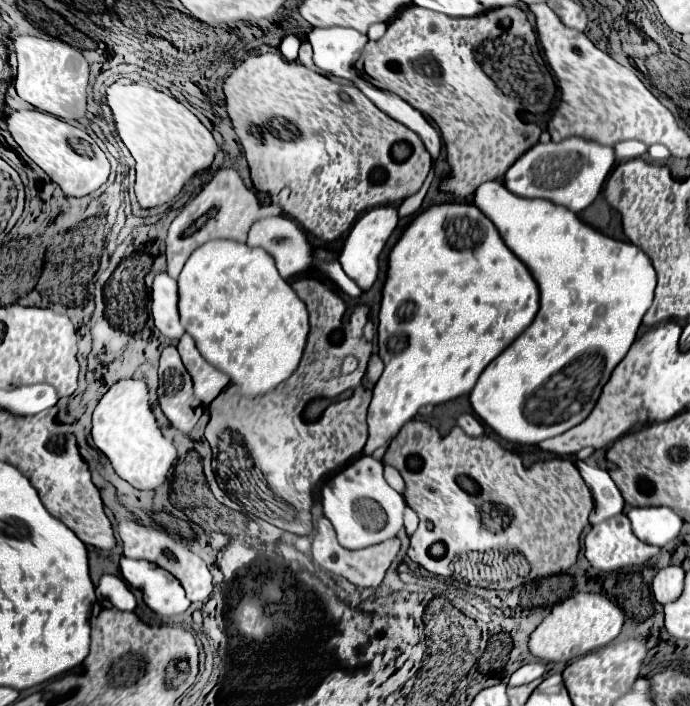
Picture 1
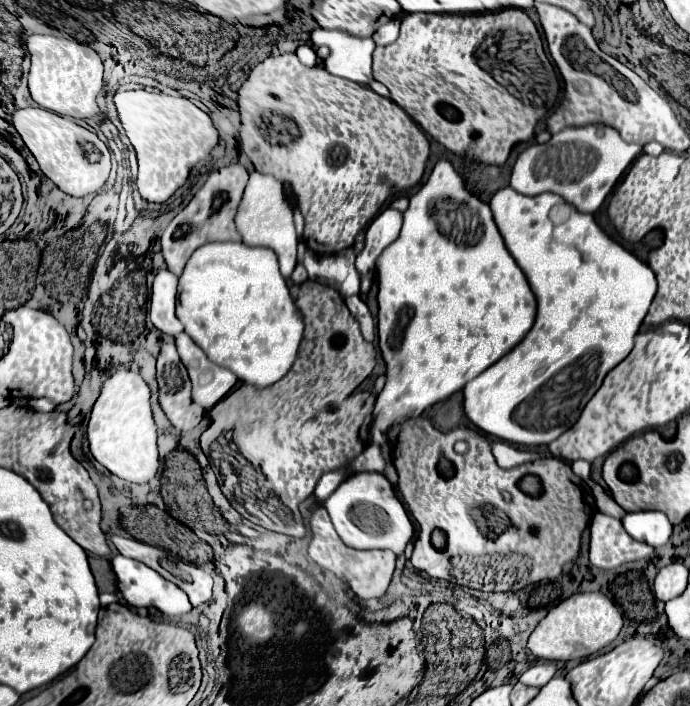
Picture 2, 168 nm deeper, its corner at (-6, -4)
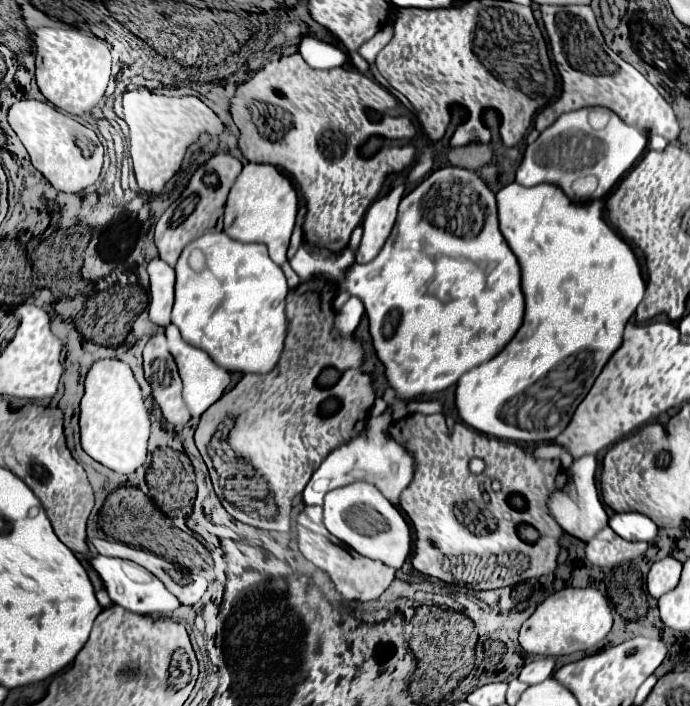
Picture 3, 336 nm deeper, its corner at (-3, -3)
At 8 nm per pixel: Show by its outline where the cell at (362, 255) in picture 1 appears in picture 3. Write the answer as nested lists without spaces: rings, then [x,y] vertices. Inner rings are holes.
[[[398,185],[394,187],[388,195],[376,199],[370,209],[366,211],[364,219],[362,219],[362,241],[356,249],[356,263],[368,263],[372,261],[382,245],[386,243],[390,231],[392,231],[392,225],[396,221],[396,209],[398,209],[398,203],[404,195],[404,185]]]

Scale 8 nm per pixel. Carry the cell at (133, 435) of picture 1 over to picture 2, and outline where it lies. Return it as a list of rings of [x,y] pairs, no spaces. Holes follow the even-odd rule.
[[[115,372],[103,384],[101,396],[91,410],[91,420],[87,428],[87,440],[93,458],[115,476],[133,484],[151,482],[159,474],[163,464],[157,448],[157,428],[151,414],[149,394],[149,386],[137,372]]]

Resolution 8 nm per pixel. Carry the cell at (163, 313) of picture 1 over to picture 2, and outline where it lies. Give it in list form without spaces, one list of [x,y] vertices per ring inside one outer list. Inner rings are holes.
[[[159,270],[151,288],[151,306],[149,318],[157,330],[169,336],[183,332],[183,324],[175,316],[177,302],[177,276],[169,270]]]

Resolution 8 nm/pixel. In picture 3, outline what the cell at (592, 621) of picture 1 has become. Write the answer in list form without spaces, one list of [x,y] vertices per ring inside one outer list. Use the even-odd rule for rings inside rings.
[[[566,587],[550,597],[546,597],[536,611],[524,621],[520,629],[520,645],[524,651],[544,657],[556,657],[556,655],[568,655],[574,651],[584,651],[594,647],[598,641],[602,641],[612,627],[612,611],[608,605],[608,599],[592,587],[586,589],[574,589]]]

